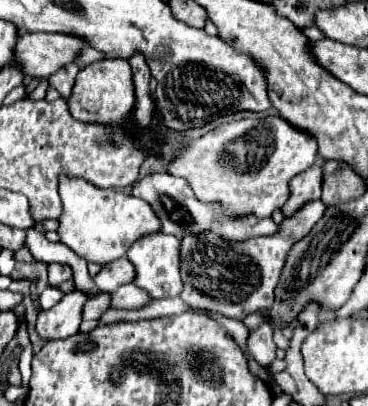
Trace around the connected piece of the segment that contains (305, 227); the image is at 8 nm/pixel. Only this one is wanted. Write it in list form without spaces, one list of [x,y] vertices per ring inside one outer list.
[[[316,199],[302,205],[302,209],[284,219],[278,233],[270,237],[246,239],[244,243],[228,243],[226,239],[216,239],[216,235],[194,235],[182,239],[180,267],[184,291],[180,297],[190,305],[218,311],[234,319],[244,319],[254,311],[270,309],[288,251],[296,245],[296,241],[312,231],[312,227],[324,217],[324,213],[326,205]]]

